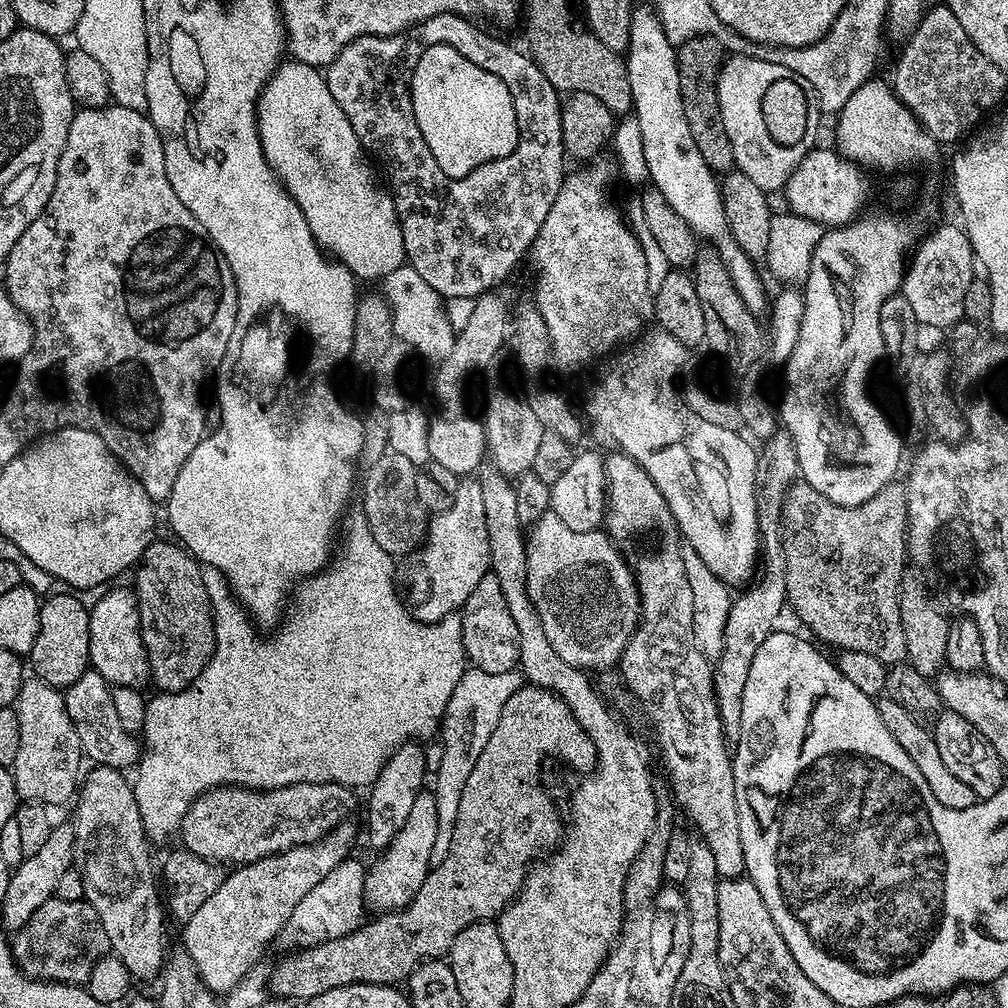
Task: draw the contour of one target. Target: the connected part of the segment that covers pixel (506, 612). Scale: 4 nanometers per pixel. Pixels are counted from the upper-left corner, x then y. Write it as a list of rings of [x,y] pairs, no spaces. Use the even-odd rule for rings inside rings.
[[[487,575],[474,586],[474,594],[466,598],[459,613],[462,618],[462,642],[467,663],[473,669],[488,674],[504,674],[515,669],[520,663],[520,635],[514,617],[510,615],[510,606],[506,606],[506,597],[502,594],[502,585],[494,575]]]

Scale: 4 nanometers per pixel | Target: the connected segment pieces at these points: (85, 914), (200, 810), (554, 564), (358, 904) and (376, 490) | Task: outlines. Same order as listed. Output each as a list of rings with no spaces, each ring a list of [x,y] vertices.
[[[83,898],[48,899],[13,935],[11,945],[16,964],[25,976],[34,980],[79,985],[87,983],[93,966],[110,950],[98,912]]]
[[[295,784],[294,786],[286,786],[285,788],[266,788],[257,790],[254,788],[245,788],[243,786],[225,786],[222,788],[212,788],[209,792],[203,792],[199,798],[190,806],[190,810],[184,816],[184,821],[180,824],[178,833],[179,839],[184,839],[183,847],[187,851],[192,852],[198,858],[202,858],[205,862],[213,866],[225,866],[224,864],[232,864],[228,866],[241,866],[243,864],[253,864],[262,858],[272,856],[276,852],[285,852],[291,848],[298,848],[301,844],[314,844],[317,840],[324,839],[326,829],[331,830],[338,825],[345,823],[349,819],[348,815],[356,808],[356,800],[353,789],[344,788],[340,784]]]
[[[549,511],[531,525],[524,550],[528,597],[538,610],[542,630],[546,630],[546,642],[554,646],[558,658],[562,658],[562,662],[570,662],[570,666],[585,670],[608,668],[611,664],[613,667],[628,645],[628,639],[634,634],[636,625],[640,623],[640,592],[636,588],[636,578],[632,575],[628,561],[608,539],[607,531],[570,530],[570,526],[562,522],[562,518]]]
[[[355,858],[343,860],[290,914],[290,918],[282,926],[282,930],[277,934],[274,941],[275,947],[288,948],[284,950],[299,950],[301,948],[312,948],[315,944],[321,944],[334,938],[342,938],[352,933],[355,928],[361,927],[365,923],[364,908],[364,874],[365,865],[360,865]]]
[[[388,450],[374,464],[367,466],[362,474],[360,510],[366,514],[378,546],[394,558],[416,551],[428,533],[430,516],[418,498],[417,471],[418,468],[410,460]]]

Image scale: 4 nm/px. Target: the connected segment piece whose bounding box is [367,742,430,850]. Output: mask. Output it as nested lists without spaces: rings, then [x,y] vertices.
[[[409,742],[398,749],[386,762],[382,774],[378,776],[370,786],[368,796],[368,844],[375,850],[383,850],[388,847],[406,826],[406,818],[410,818],[410,810],[414,810],[414,801],[418,794],[425,791],[424,771],[429,771],[430,764],[424,761],[424,752],[419,743]]]

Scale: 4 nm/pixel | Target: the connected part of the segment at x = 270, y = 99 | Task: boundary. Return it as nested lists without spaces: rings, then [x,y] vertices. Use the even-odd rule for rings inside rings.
[[[295,58],[281,63],[276,69],[276,73],[268,79],[268,85],[264,88],[259,100],[256,101],[256,125],[260,131],[260,141],[262,142],[262,150],[266,154],[266,162],[270,162],[270,166],[274,170],[274,174],[280,179],[286,191],[294,198],[294,202],[298,202],[298,206],[304,212],[306,222],[310,226],[310,234],[314,234],[316,243],[324,249],[329,257],[335,258],[339,263],[345,264],[357,281],[376,280],[383,281],[384,277],[390,275],[394,270],[405,267],[406,257],[404,254],[404,243],[402,242],[402,226],[400,219],[396,213],[396,207],[392,201],[391,191],[383,183],[376,184],[376,180],[372,177],[372,168],[368,164],[364,164],[366,153],[360,146],[358,134],[354,134],[354,126],[350,122],[350,118],[346,118],[346,113],[342,111],[342,106],[338,106],[338,102],[334,102],[334,94],[330,94],[330,86],[326,79],[325,73],[319,68],[312,68],[309,64],[303,64]]]

